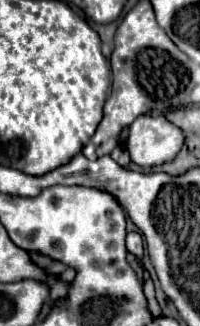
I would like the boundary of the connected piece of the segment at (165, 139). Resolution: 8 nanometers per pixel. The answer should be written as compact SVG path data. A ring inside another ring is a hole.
M140 115L130 125L126 149L138 167L158 167L172 161L182 143L182 129L174 127L164 115Z

